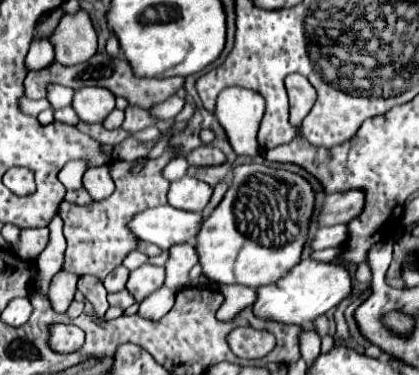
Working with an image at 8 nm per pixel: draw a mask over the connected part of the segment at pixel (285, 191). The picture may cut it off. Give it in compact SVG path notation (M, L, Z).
M238 165L234 167L234 179L226 191L226 197L212 211L212 215L200 227L196 235L198 263L202 265L202 275L214 283L240 283L252 289L260 285L274 283L280 279L294 263L300 261L302 247L308 235L308 221L314 207L314 193L310 183L296 173L278 169L278 165Z

